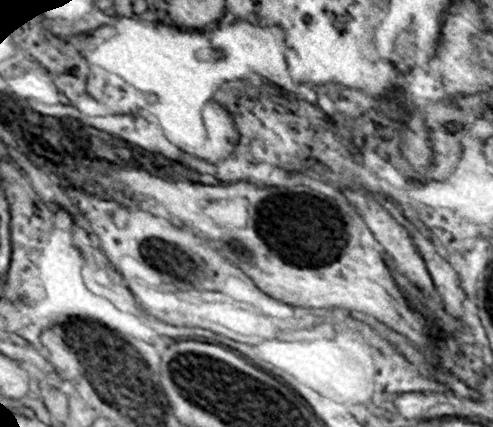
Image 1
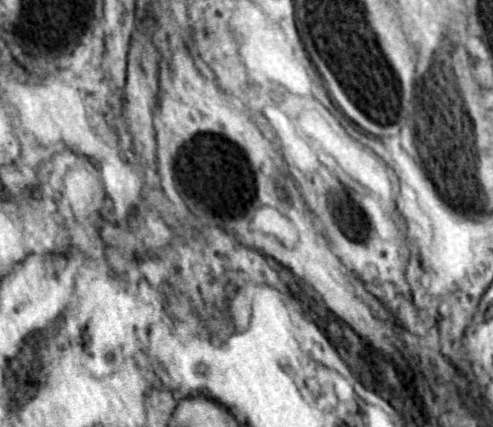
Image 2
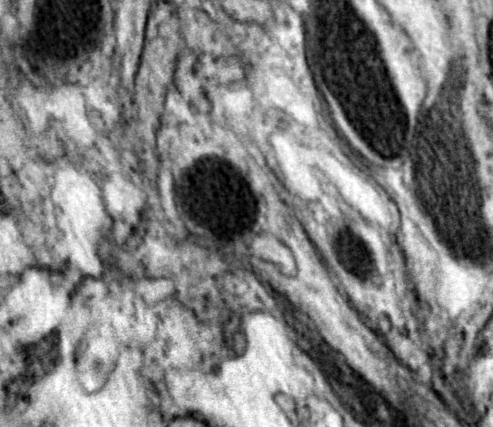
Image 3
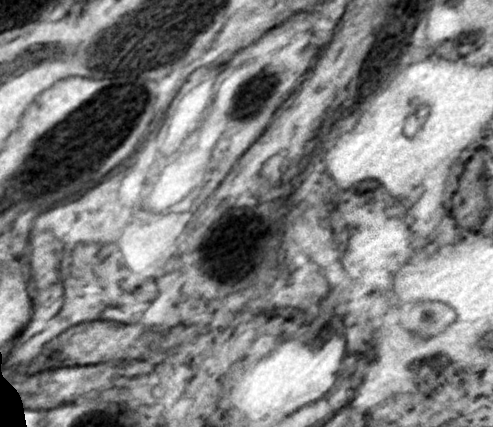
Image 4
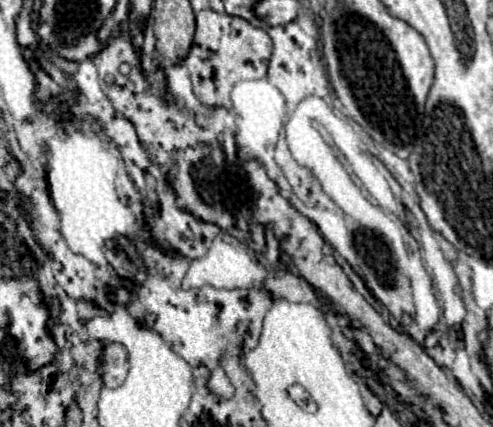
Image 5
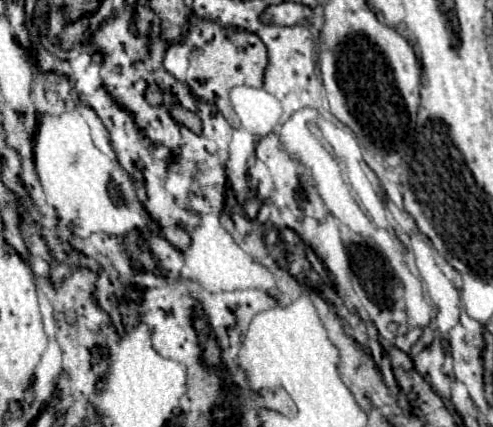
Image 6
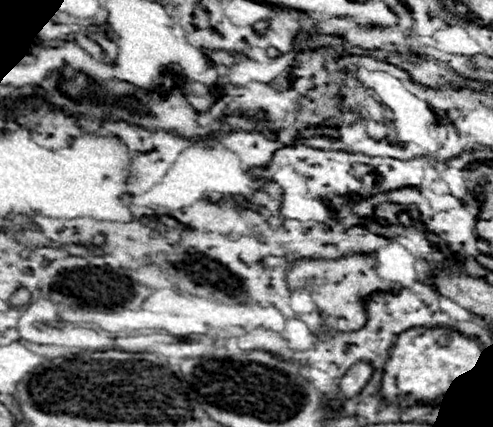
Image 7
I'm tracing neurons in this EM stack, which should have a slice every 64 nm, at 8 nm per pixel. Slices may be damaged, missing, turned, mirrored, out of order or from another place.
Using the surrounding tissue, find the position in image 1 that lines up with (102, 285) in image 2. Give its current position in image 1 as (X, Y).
(347, 78)

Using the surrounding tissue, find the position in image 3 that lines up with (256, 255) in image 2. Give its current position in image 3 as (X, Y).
(253, 281)

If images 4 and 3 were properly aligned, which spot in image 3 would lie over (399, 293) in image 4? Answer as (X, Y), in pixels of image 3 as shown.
(127, 343)

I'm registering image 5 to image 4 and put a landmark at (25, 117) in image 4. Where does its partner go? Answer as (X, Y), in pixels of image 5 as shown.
(407, 21)

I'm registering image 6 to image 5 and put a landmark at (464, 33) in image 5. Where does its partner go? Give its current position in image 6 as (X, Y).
(457, 41)

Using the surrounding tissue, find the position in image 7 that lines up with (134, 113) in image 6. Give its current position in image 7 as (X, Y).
(376, 184)

